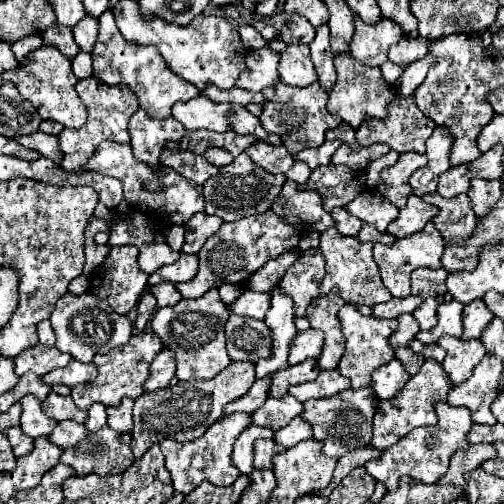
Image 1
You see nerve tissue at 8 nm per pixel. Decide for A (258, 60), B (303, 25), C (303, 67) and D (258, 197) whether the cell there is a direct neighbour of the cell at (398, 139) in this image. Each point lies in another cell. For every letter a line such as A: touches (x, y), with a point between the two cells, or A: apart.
A: apart
B: apart
C: apart
D: apart

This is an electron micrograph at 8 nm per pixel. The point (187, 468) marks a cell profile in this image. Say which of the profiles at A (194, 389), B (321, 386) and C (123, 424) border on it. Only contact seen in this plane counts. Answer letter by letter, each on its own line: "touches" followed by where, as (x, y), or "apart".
A: touches (193, 439)
B: apart
C: apart

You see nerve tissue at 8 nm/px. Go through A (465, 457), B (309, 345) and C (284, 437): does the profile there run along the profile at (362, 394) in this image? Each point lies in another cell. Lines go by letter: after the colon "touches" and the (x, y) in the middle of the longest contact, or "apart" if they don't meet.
A: apart
B: apart
C: touches (308, 423)

